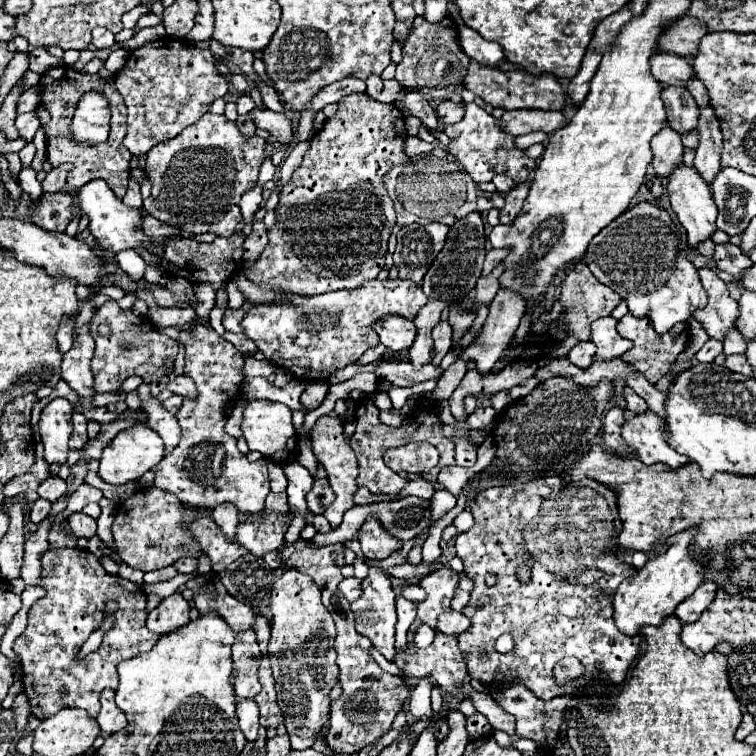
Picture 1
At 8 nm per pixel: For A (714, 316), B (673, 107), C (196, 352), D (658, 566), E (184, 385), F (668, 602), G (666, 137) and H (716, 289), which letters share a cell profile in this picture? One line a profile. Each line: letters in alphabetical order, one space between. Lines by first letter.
A H
B
C
D F
E
G

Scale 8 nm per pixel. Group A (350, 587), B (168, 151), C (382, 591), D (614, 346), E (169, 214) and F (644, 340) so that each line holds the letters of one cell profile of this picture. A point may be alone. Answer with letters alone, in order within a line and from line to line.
A
B E
C
D
F

